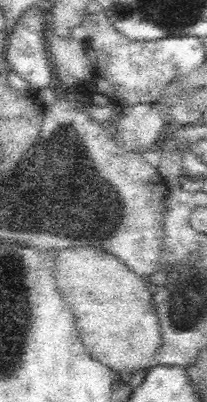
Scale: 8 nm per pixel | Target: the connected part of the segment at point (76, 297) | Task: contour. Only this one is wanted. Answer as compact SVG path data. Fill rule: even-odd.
M83 246L57 252L55 278L65 302L75 314L79 334L91 358L103 362L121 378L153 366L153 358L161 346L161 331L153 294L142 276L131 272L124 262L117 262L115 256Z

